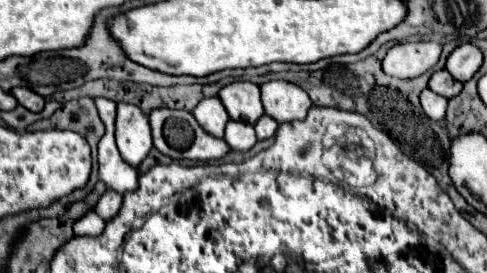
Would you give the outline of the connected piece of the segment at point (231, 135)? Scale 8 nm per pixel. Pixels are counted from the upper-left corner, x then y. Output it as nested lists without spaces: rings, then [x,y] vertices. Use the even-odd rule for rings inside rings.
[[[229,120],[227,128],[225,128],[225,138],[223,140],[229,144],[231,150],[245,152],[245,150],[253,148],[253,144],[257,142],[257,136],[255,136],[255,130],[253,130],[251,124]]]

